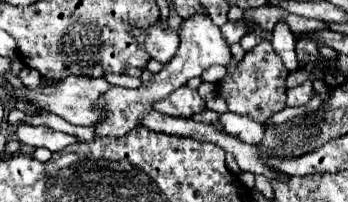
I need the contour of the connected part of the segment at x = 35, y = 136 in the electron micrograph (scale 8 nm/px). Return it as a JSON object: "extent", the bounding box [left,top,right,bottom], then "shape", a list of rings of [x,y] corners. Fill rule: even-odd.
{"extent":[16,123,78,153],"shape":[[[20,123],[16,127],[16,137],[24,145],[46,147],[52,153],[56,153],[56,151],[60,151],[60,149],[78,141],[76,137],[72,137],[68,133],[58,133],[58,131],[52,131],[48,127],[32,127],[32,125],[26,125],[26,123]]]}

